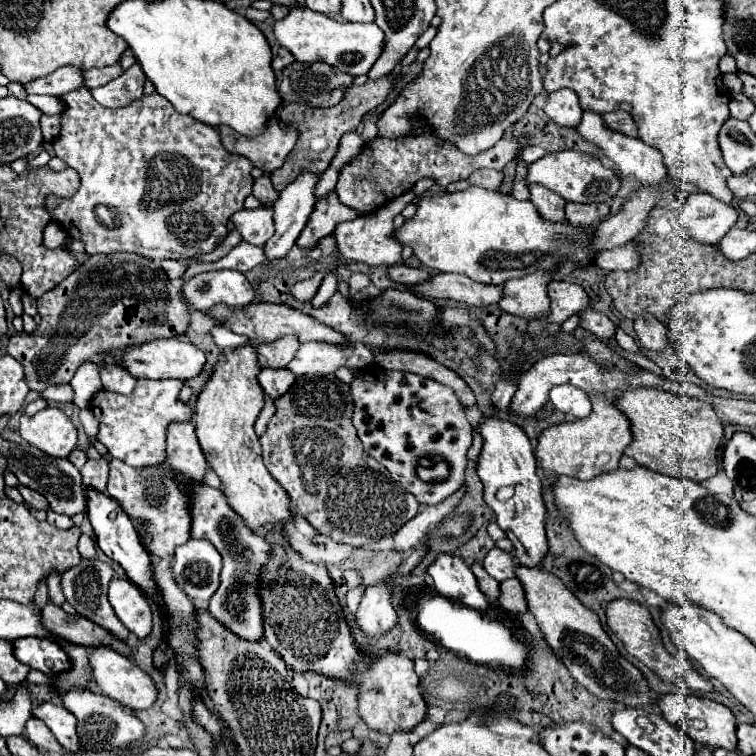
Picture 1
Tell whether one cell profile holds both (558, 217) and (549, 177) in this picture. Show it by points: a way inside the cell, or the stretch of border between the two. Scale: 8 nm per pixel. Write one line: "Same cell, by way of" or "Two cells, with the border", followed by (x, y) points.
Two cells, with the border (529, 188), (534, 185), (545, 187), (560, 195), (567, 202)

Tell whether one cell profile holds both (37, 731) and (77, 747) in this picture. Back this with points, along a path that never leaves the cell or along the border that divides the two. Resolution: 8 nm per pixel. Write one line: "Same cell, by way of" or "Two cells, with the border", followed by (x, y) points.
Two cells, with the border (31, 716), (41, 719), (48, 726), (48, 729), (52, 731), (53, 736), (58, 740), (58, 743), (61, 745), (61, 750)

